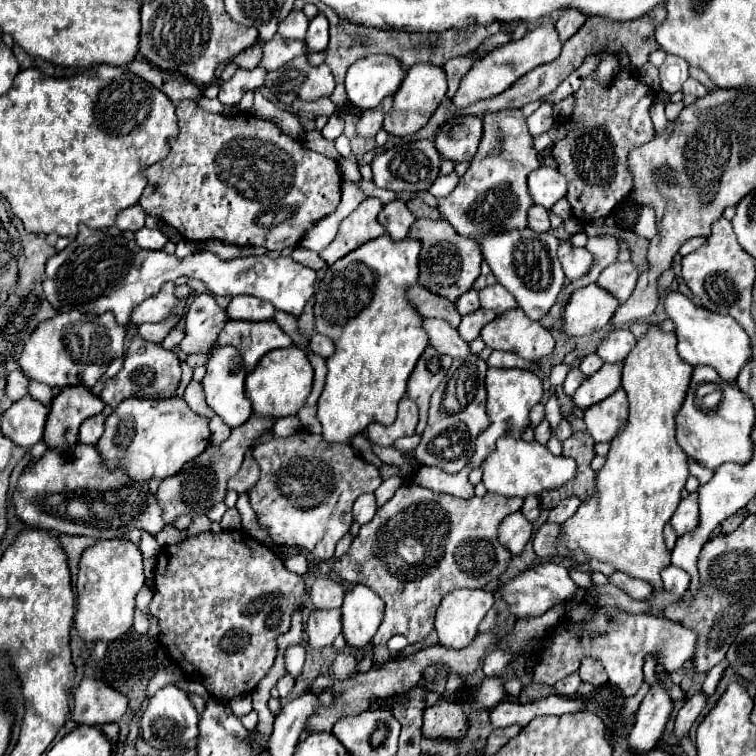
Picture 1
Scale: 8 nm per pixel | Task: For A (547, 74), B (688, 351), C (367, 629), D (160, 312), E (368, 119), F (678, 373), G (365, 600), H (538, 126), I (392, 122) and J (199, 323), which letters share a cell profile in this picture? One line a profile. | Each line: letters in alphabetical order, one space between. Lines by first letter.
A
B
C G
D
E
F
H
I
J

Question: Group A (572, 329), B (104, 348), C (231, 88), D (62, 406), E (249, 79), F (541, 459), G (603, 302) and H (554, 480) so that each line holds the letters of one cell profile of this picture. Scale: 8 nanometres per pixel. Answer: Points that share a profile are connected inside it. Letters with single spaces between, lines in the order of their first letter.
A G
B
C E
D
F H

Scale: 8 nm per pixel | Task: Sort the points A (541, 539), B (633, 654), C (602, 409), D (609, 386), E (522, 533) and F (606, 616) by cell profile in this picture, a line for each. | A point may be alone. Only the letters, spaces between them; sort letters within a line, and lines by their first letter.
A
B F
C
D
E

